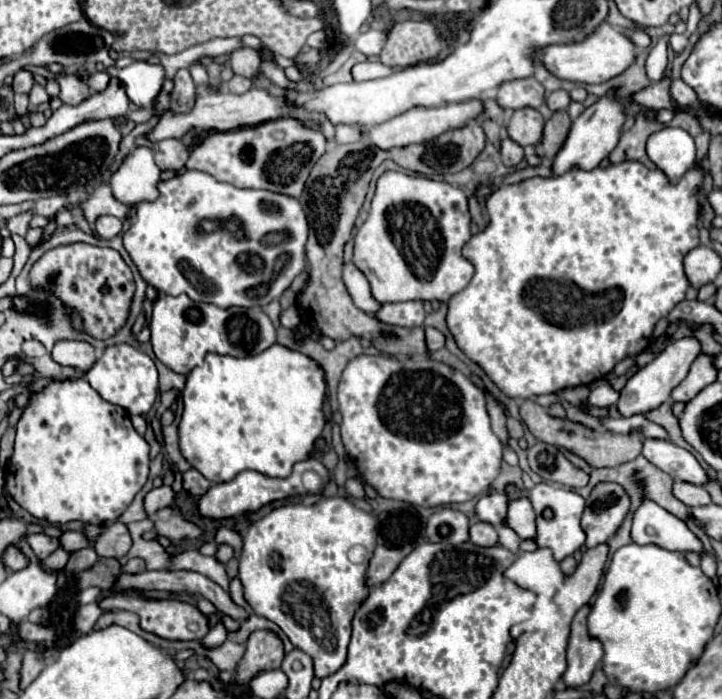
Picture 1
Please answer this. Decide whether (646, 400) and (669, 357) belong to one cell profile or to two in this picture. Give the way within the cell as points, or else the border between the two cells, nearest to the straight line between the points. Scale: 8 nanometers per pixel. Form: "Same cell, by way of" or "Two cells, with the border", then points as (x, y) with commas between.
Same cell, by way of (648, 389)

